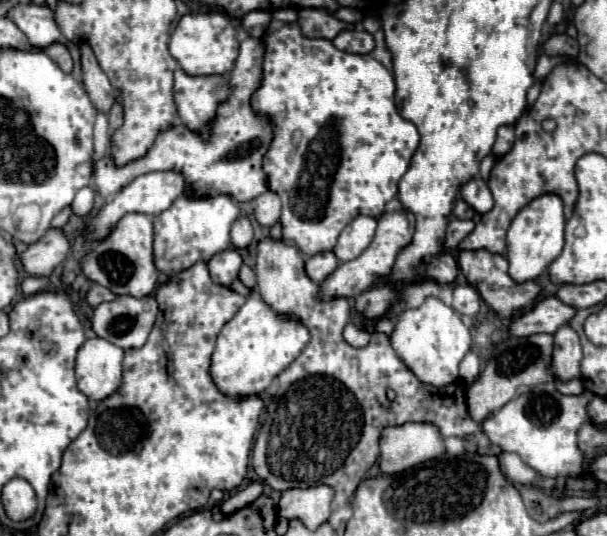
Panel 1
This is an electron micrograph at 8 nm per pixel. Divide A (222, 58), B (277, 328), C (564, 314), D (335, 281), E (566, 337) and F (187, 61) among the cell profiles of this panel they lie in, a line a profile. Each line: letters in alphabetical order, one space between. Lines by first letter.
A F
B
C
D
E

